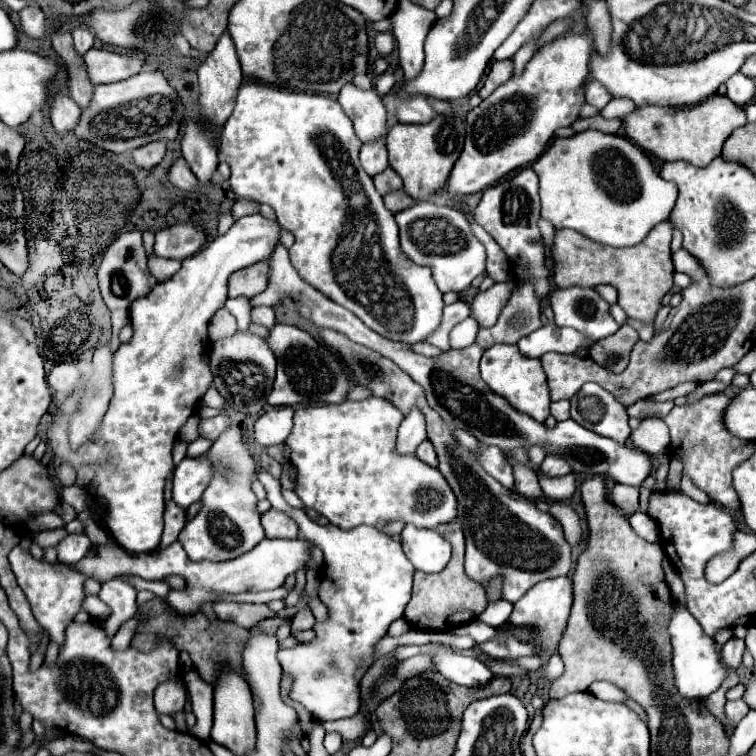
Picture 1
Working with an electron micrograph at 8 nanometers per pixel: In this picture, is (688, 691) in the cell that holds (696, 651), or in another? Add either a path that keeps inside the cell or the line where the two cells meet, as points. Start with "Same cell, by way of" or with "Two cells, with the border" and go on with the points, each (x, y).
Same cell, by way of (693, 671)

